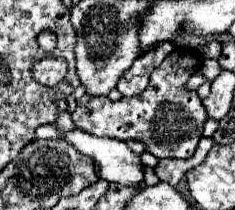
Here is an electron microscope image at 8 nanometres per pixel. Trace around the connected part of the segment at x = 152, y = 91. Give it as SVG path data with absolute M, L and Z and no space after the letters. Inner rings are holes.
M176 49L160 63L160 67L152 71L148 87L136 97L122 97L120 101L110 101L108 97L82 95L78 99L76 111L72 113L74 125L98 137L114 137L120 141L136 139L146 147L148 153L158 159L188 159L194 155L196 145L202 137L204 121L208 119L198 93L186 87L188 79L200 69L200 65L202 55L198 51Z

